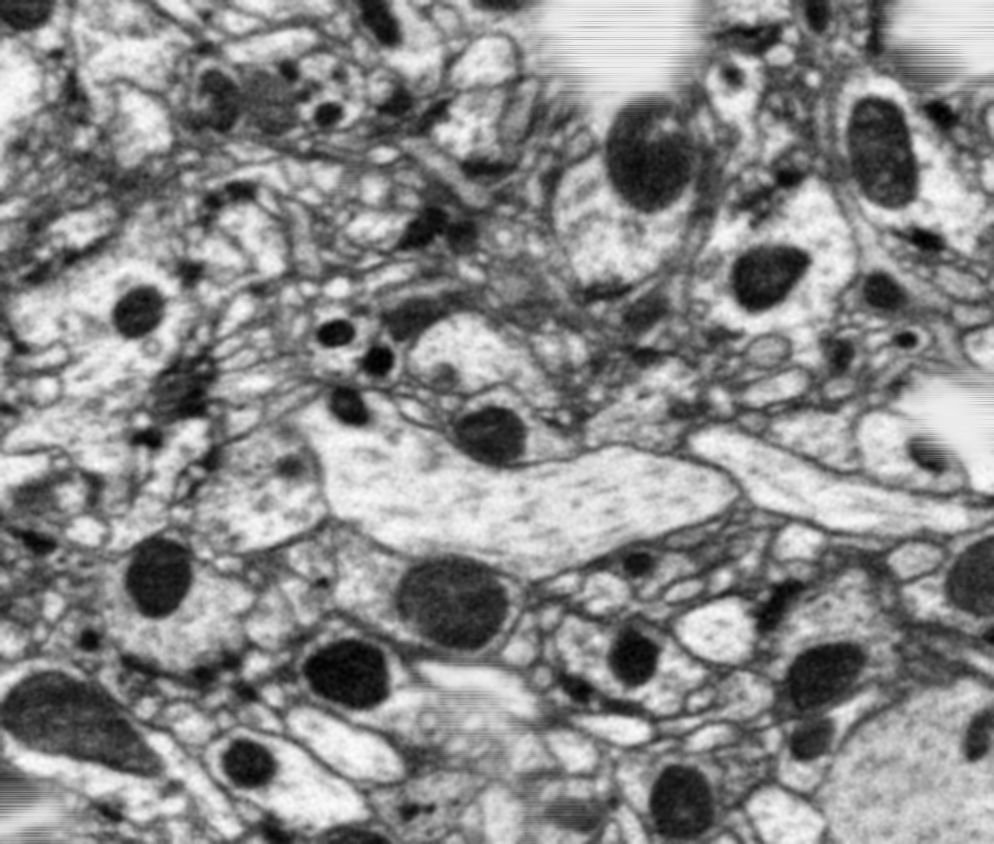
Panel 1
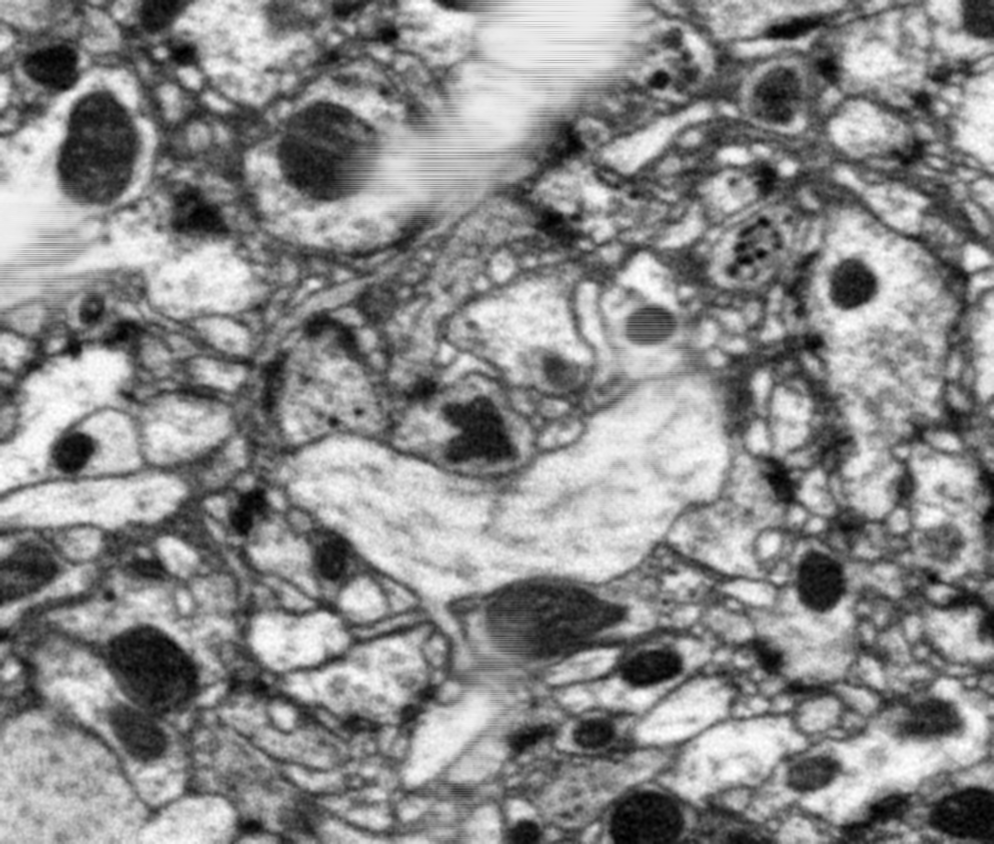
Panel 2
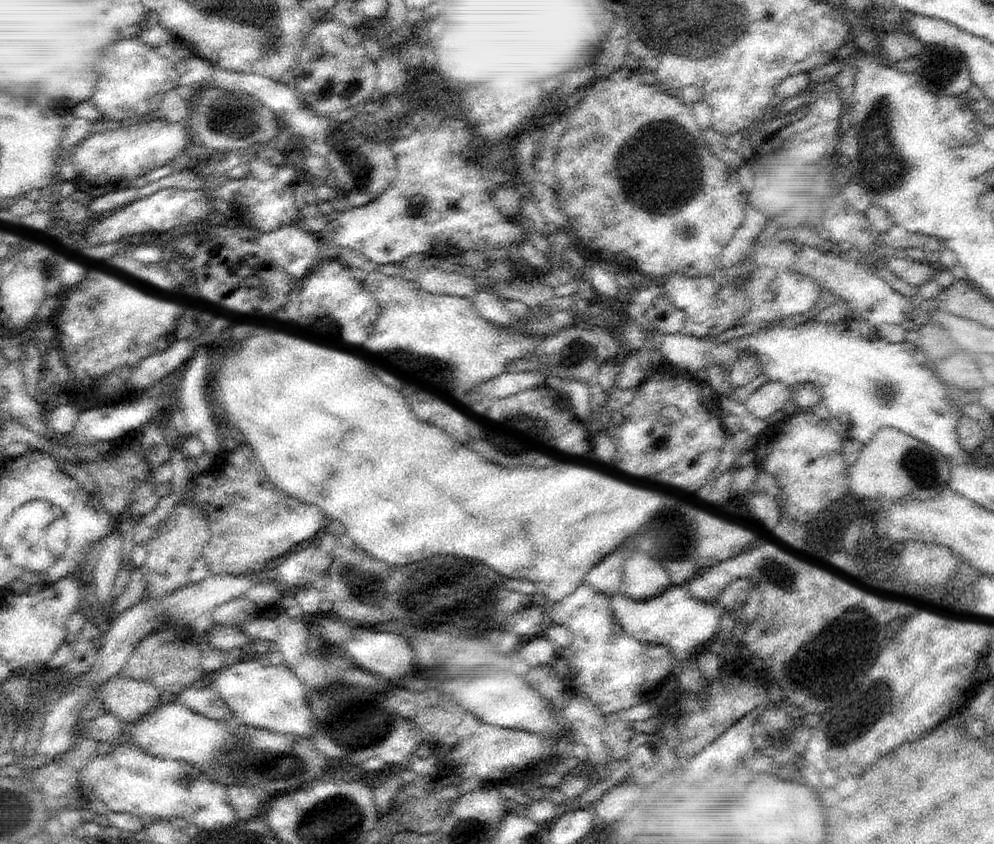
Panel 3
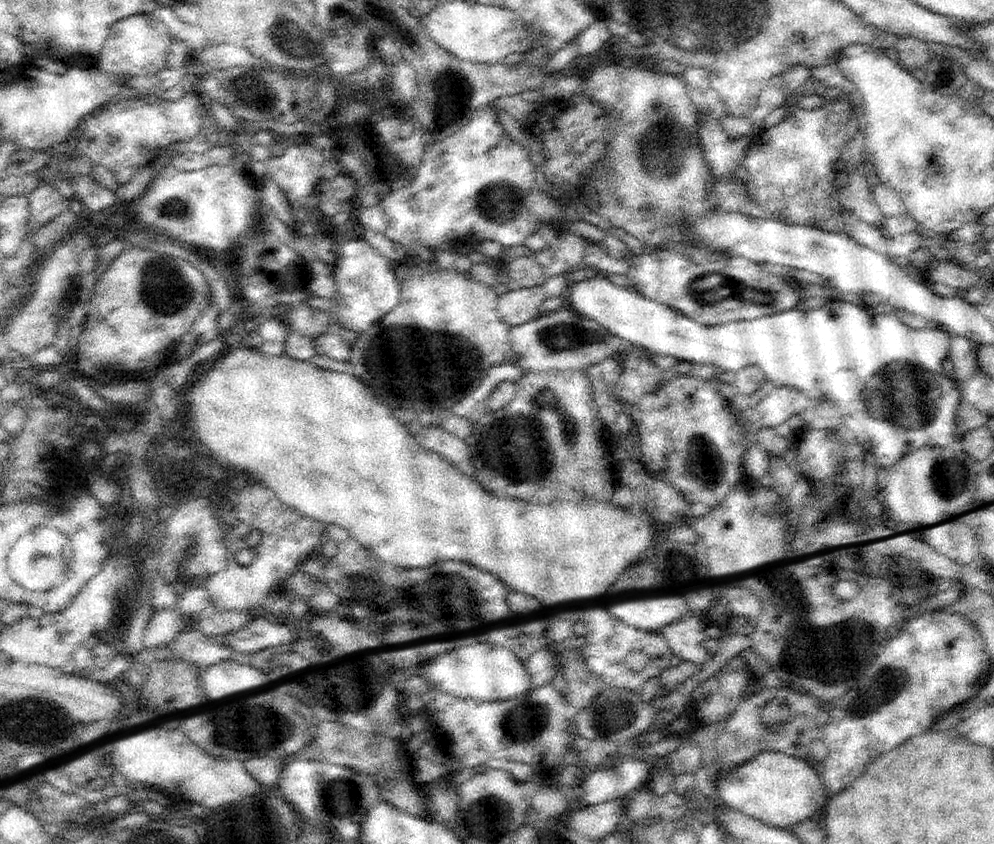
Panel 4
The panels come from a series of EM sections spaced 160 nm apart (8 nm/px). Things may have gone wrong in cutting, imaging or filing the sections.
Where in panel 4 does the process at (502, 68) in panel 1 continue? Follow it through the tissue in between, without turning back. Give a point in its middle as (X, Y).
(469, 31)

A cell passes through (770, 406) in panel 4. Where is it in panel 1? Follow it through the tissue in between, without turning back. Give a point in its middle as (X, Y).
(783, 388)

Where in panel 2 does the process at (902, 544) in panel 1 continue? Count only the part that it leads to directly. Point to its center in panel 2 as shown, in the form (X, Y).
(81, 544)

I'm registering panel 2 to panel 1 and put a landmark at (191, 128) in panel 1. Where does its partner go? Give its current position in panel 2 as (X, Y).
(814, 124)

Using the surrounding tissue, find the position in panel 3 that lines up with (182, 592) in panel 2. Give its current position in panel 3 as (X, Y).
(811, 577)

